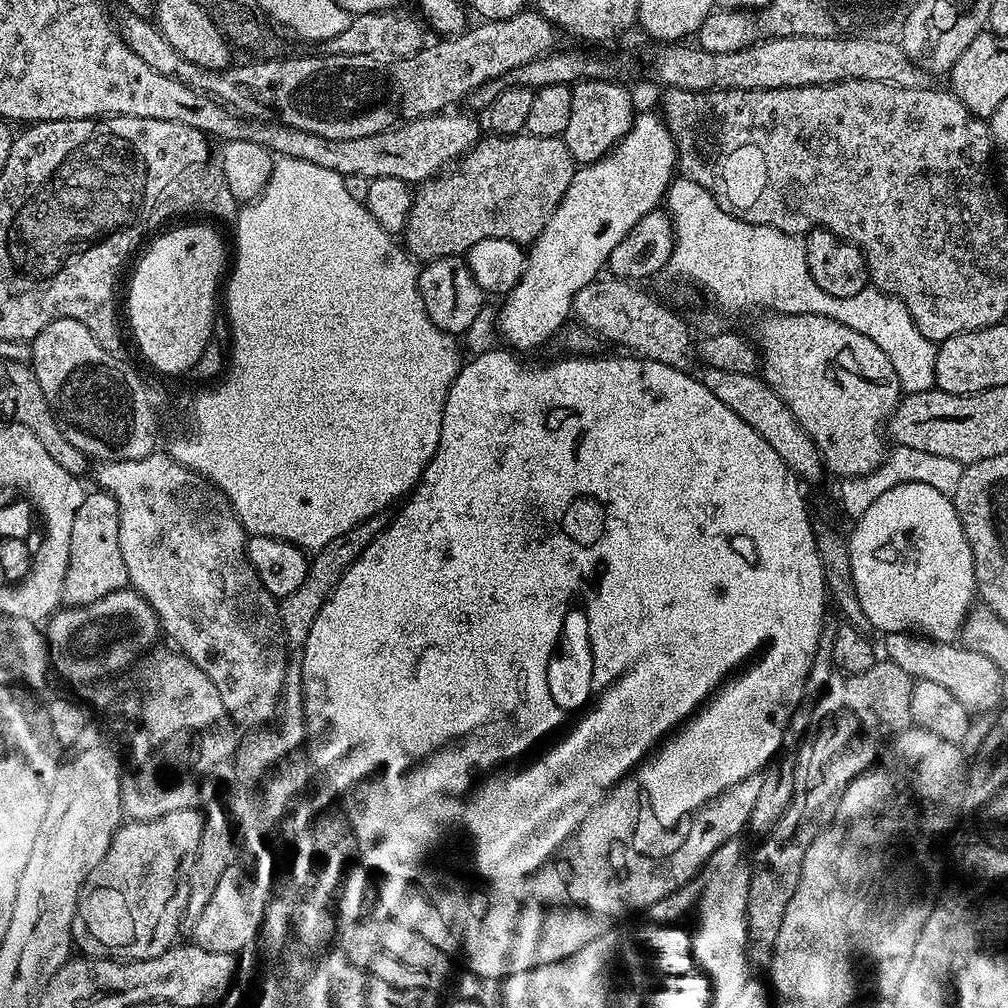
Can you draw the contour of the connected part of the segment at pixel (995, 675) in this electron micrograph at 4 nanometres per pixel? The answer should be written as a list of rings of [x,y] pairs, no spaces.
[[[890,632],[883,637],[883,640],[884,648],[888,651],[885,652],[887,659],[902,666],[902,670],[906,670],[916,680],[929,680],[930,682],[938,682],[938,686],[946,686],[950,690],[950,694],[954,694],[958,698],[958,702],[962,702],[962,706],[966,706],[973,713],[988,712],[999,702],[1002,675],[998,666],[985,654],[975,653],[974,650],[968,650],[952,642],[929,640],[927,636],[910,632]]]

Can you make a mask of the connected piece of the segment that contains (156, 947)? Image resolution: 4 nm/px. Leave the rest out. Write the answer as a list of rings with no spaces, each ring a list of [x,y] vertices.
[[[187,808],[186,810],[170,810],[170,814],[162,814],[157,820],[134,820],[121,823],[120,828],[114,834],[110,842],[110,850],[106,850],[106,858],[94,866],[94,870],[88,876],[84,889],[80,891],[80,900],[76,904],[76,920],[72,924],[72,939],[75,947],[80,948],[85,957],[100,958],[107,954],[118,960],[145,960],[146,958],[158,958],[166,949],[177,943],[176,935],[182,932],[182,921],[186,910],[187,887],[182,886],[186,876],[186,869],[198,854],[198,842],[202,842],[202,826],[204,825],[204,812],[200,808]]]

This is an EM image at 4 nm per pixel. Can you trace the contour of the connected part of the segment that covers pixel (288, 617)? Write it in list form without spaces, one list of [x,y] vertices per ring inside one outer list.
[[[378,515],[371,516],[368,520],[356,522],[356,525],[349,532],[344,532],[341,536],[326,541],[321,546],[320,553],[309,559],[308,573],[302,586],[298,586],[298,590],[294,590],[289,596],[283,597],[278,604],[278,619],[282,635],[289,645],[304,645],[310,626],[314,626],[314,618],[318,618],[318,610],[322,610],[325,600],[338,586],[342,574],[346,574],[346,570],[362,554],[362,550],[366,550],[366,546],[370,546],[372,539],[384,531],[386,527],[386,520],[384,519],[383,515]]]

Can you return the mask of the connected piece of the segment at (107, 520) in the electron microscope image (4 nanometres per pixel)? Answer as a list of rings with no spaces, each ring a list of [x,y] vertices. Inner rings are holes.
[[[89,491],[78,514],[74,516],[74,531],[70,534],[70,566],[66,566],[64,600],[69,605],[98,602],[106,594],[129,587],[126,562],[122,562],[122,550],[118,546],[118,502],[111,492]]]

